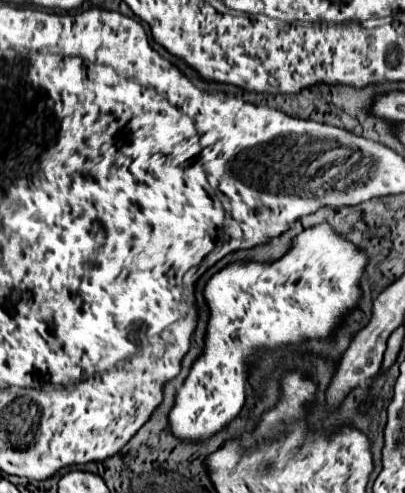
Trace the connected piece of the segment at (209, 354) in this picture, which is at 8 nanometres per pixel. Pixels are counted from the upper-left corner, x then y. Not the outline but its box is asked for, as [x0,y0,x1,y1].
[170,222,368,438]

